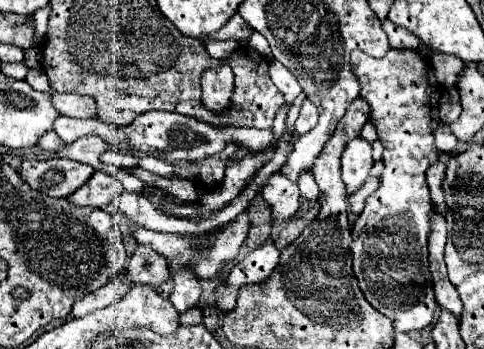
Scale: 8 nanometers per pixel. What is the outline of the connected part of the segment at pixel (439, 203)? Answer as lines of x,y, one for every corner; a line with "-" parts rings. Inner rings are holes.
434,162
432,168
428,168
428,186
430,186
430,194
432,194
432,202
436,204
436,208
444,214
446,212
446,204
444,204
444,194
442,194
442,180
444,180
444,170
446,166
442,162

